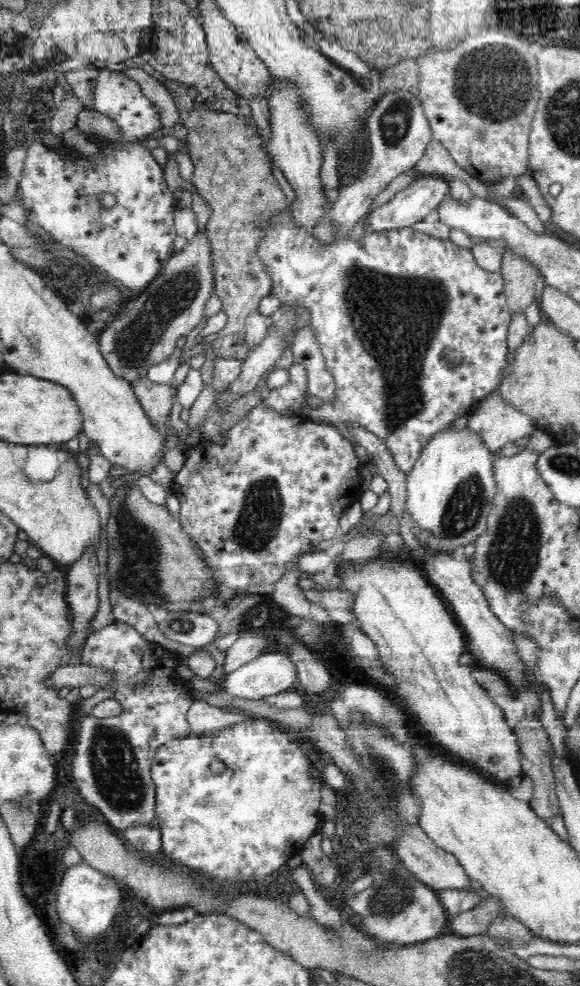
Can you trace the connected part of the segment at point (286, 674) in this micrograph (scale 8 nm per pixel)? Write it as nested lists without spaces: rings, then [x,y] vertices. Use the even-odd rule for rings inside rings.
[[[280,648],[278,652],[262,653],[248,664],[238,668],[238,670],[224,675],[219,683],[220,690],[224,690],[230,695],[246,700],[254,700],[295,688],[297,680],[298,669],[296,669],[296,663],[292,659],[291,652],[288,649]]]

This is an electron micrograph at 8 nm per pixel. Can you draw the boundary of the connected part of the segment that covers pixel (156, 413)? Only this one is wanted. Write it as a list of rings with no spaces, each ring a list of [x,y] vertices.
[[[147,375],[134,379],[131,387],[144,407],[144,411],[152,417],[160,431],[167,433],[166,422],[168,422],[173,402],[176,400],[176,387],[154,382],[148,379]]]

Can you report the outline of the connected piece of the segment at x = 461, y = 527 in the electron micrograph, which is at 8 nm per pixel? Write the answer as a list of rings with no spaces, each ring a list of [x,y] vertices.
[[[449,425],[432,438],[412,470],[408,471],[404,509],[409,520],[416,524],[418,532],[430,532],[428,549],[431,552],[455,555],[486,531],[493,497],[497,491],[492,471],[493,460],[492,453],[484,447],[480,437],[473,435],[467,426],[462,430],[450,430]]]

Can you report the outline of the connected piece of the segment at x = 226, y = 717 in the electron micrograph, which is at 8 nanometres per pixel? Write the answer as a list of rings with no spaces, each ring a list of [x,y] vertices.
[[[195,700],[188,710],[192,736],[202,736],[208,733],[220,732],[225,726],[237,724],[252,718],[247,712],[225,712],[220,707]]]

